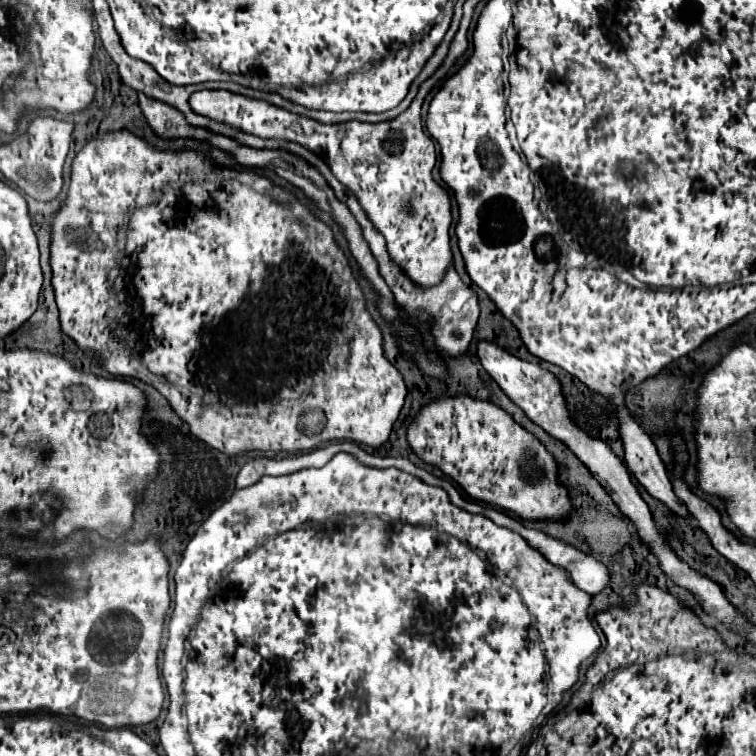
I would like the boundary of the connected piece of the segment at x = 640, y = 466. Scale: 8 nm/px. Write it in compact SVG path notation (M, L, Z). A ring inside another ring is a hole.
M621 417L621 437L623 437L623 445L625 445L625 463L627 469L631 471L631 475L637 479L639 485L643 485L647 489L647 493L659 501L663 501L675 515L691 519L691 513L687 511L687 507L683 507L683 501L679 501L679 497L673 493L673 483L667 475L667 469L653 445L653 441L647 437L647 433L631 419L631 417Z

